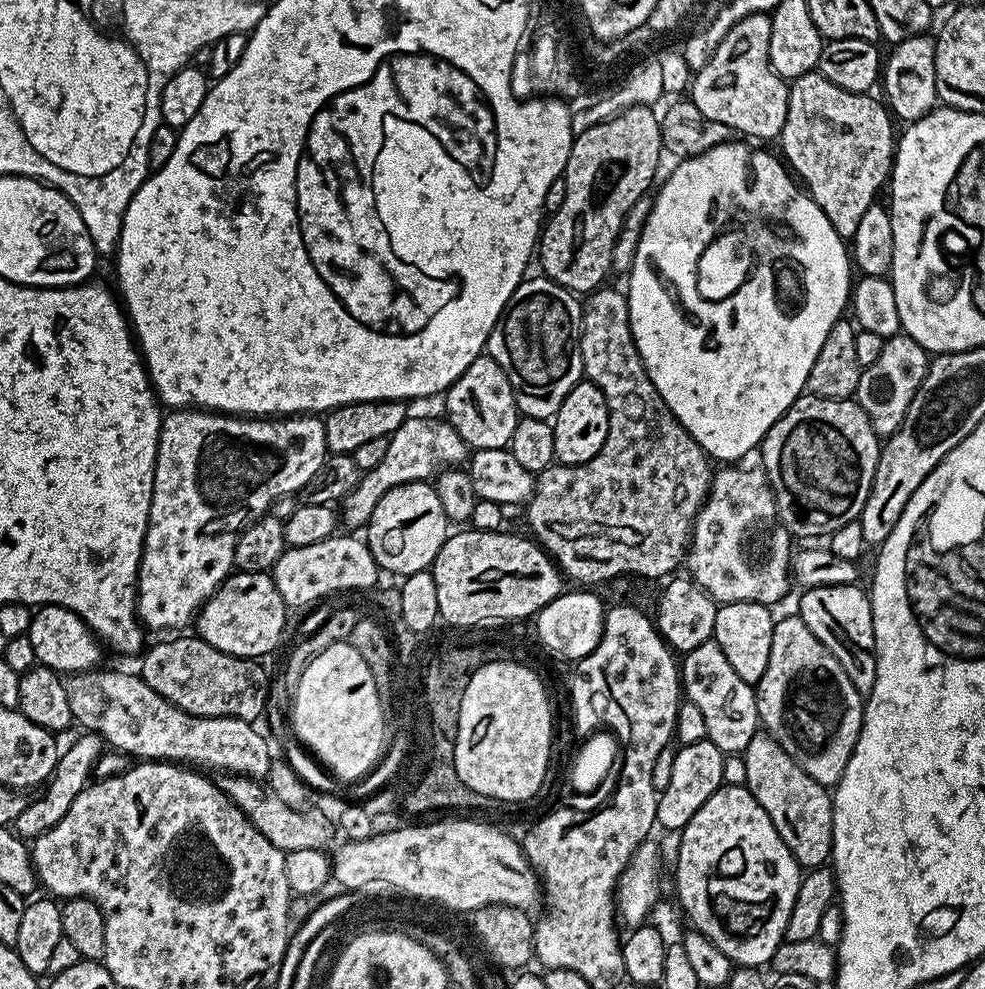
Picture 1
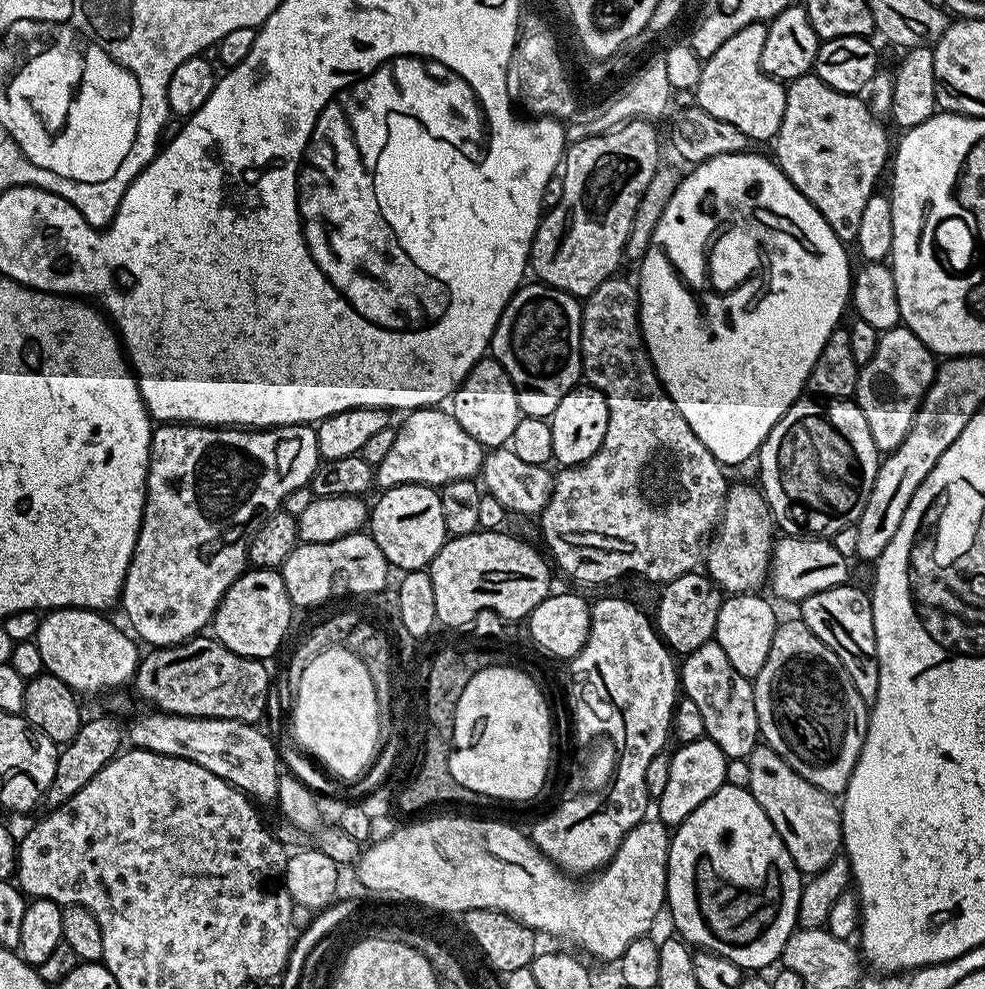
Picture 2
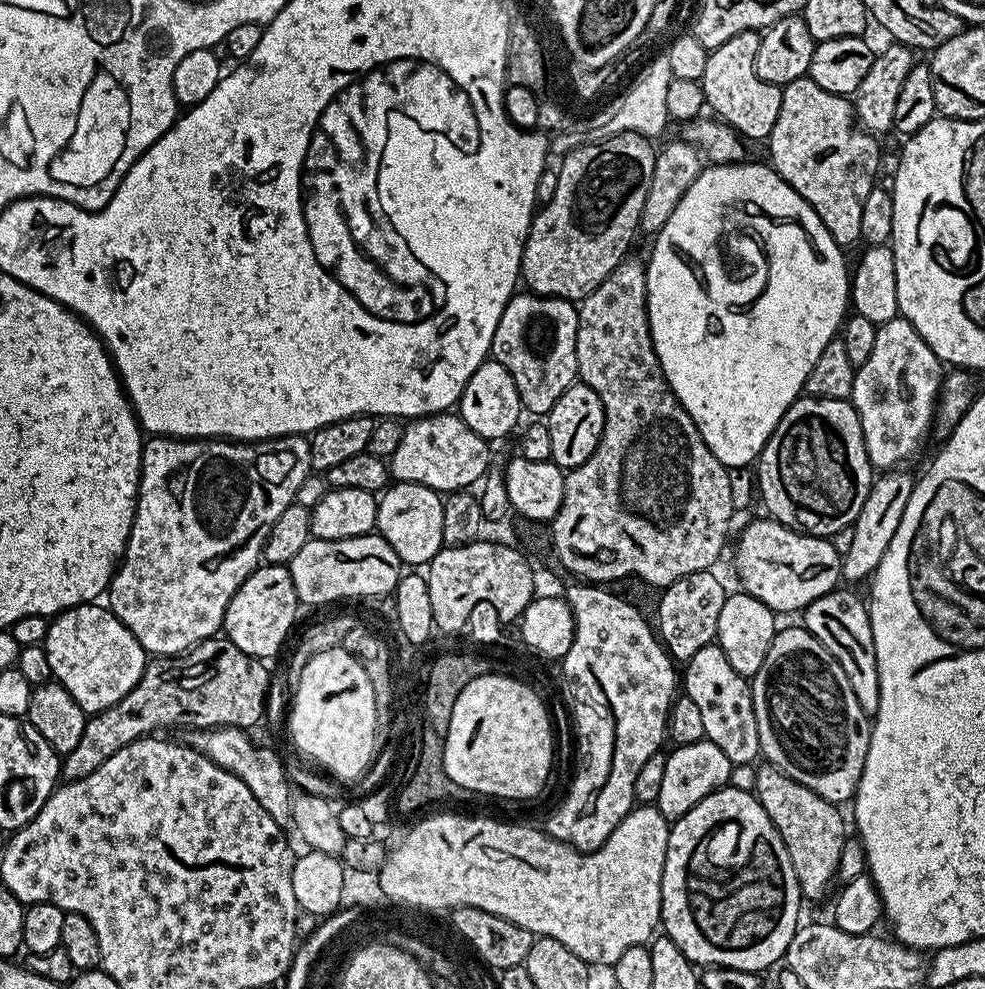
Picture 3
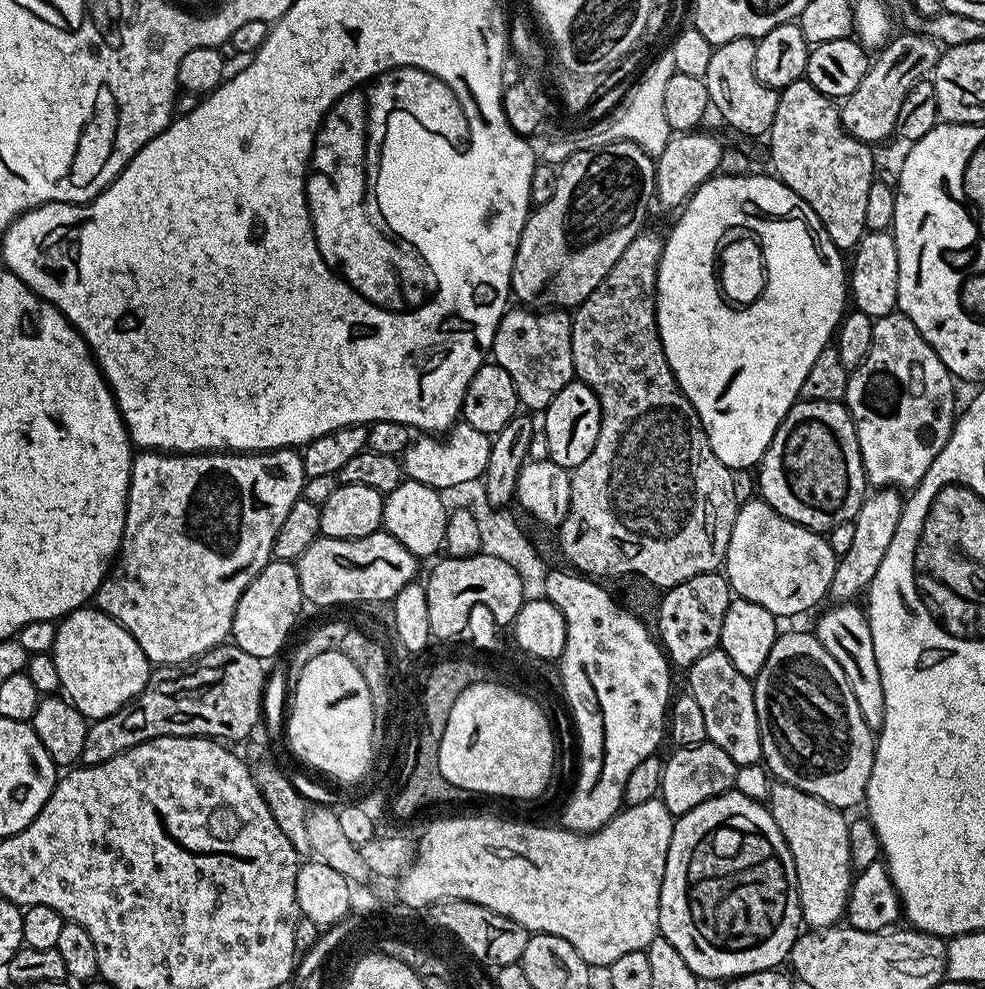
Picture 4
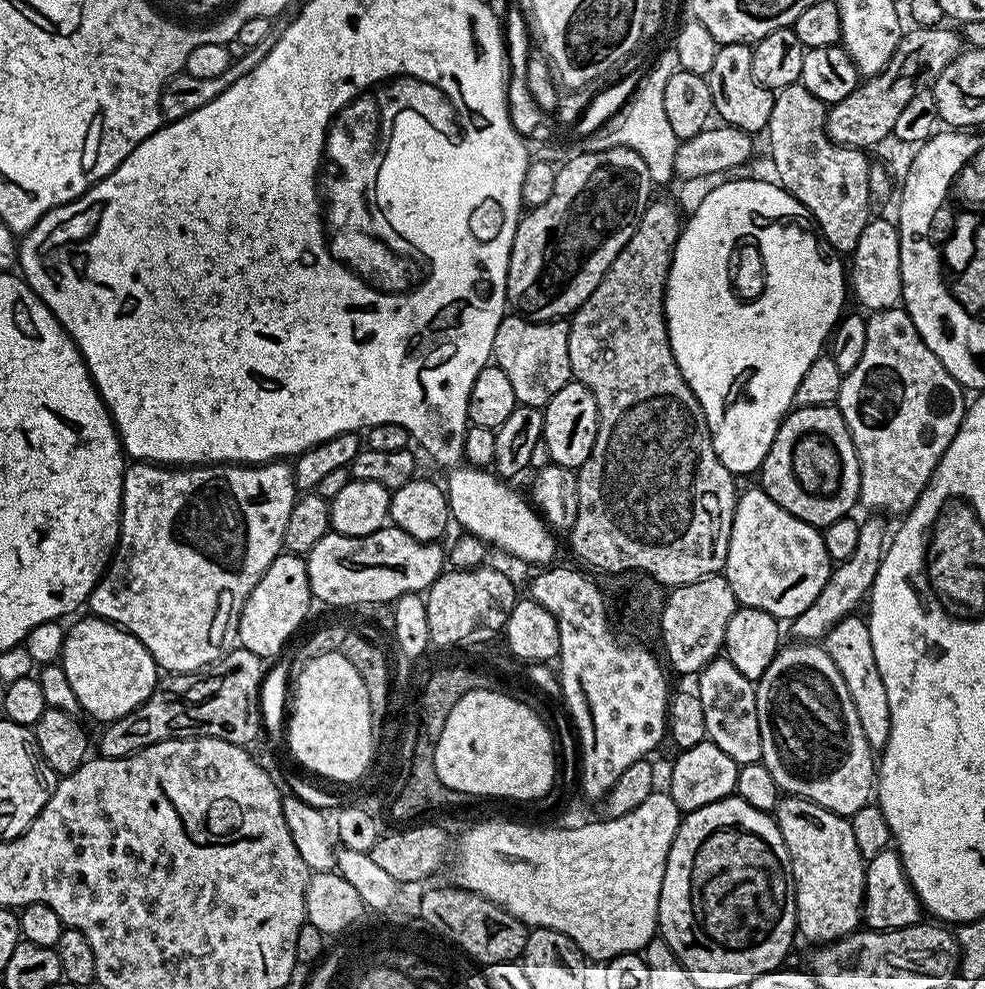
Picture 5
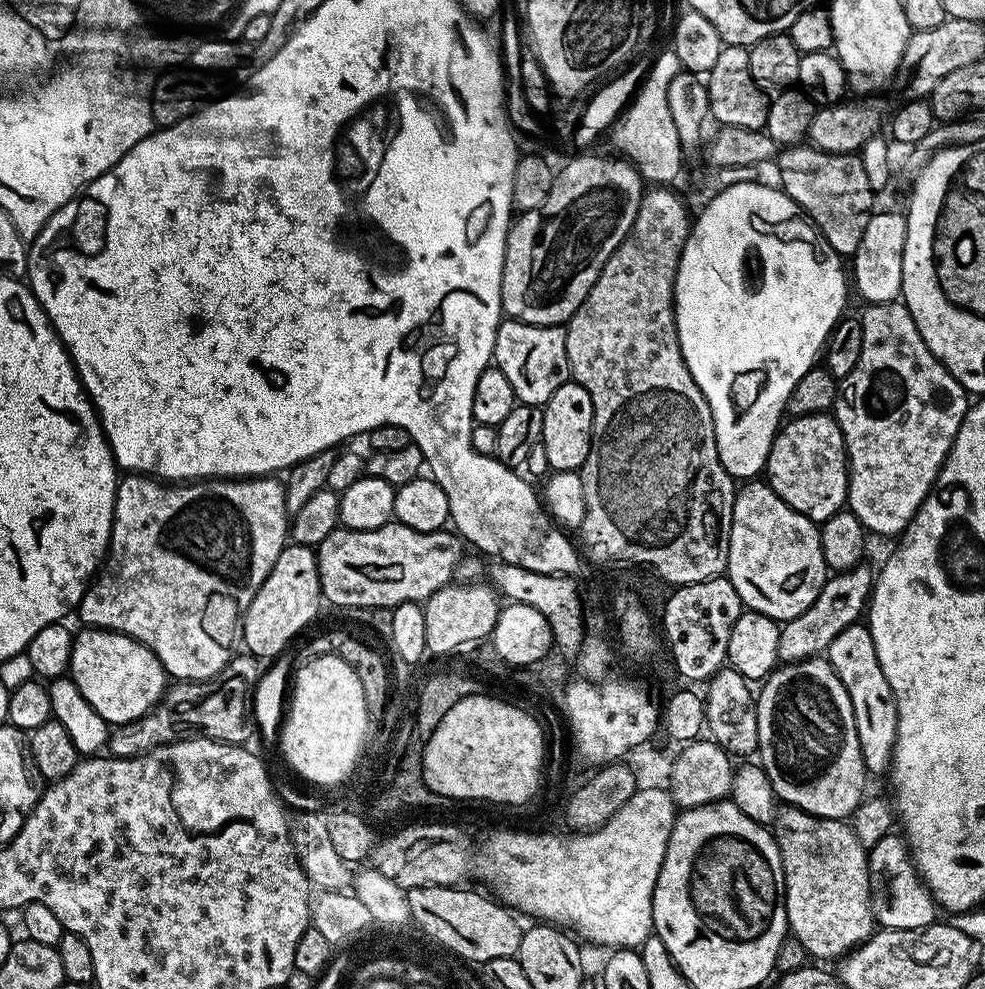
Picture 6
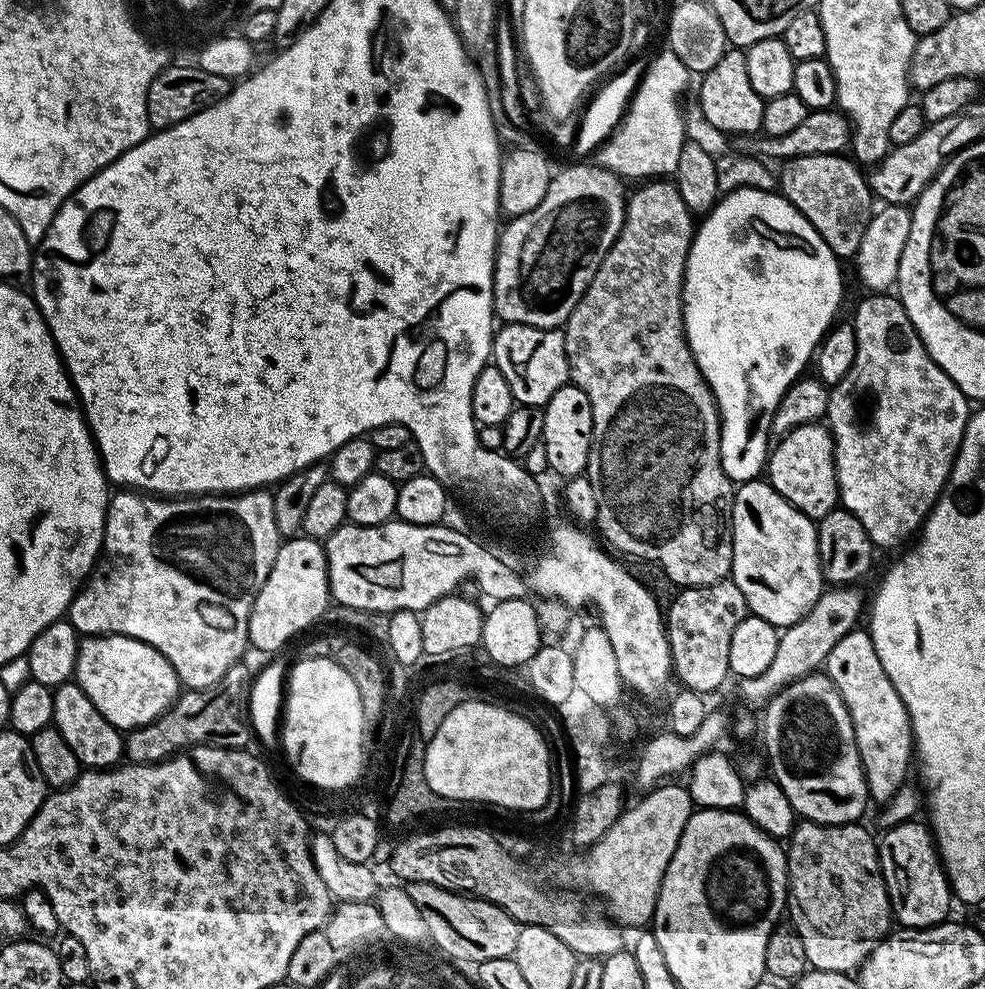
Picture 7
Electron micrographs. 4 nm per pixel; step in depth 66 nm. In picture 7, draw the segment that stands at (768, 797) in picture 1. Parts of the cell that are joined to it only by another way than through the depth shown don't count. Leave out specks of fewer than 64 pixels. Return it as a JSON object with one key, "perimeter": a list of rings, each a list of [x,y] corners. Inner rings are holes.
{"perimeter":[[[801,819],[786,840],[788,857],[788,902],[786,916],[806,950],[809,965],[818,970],[855,973],[874,946],[893,927],[892,907],[886,894],[886,882],[880,869],[877,841],[863,828],[863,823],[816,824]]]}

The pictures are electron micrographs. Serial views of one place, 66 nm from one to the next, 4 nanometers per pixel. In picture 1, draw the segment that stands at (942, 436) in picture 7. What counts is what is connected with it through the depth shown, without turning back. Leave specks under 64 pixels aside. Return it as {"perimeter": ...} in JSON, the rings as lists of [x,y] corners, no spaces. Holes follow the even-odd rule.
{"perimeter":[[[897,334],[885,339],[882,355],[861,371],[854,399],[870,418],[877,436],[887,438],[896,433],[902,418],[906,418],[906,410],[918,386],[922,386],[922,378],[926,378],[929,363],[929,353],[924,351],[923,346],[914,342],[914,338]]]}

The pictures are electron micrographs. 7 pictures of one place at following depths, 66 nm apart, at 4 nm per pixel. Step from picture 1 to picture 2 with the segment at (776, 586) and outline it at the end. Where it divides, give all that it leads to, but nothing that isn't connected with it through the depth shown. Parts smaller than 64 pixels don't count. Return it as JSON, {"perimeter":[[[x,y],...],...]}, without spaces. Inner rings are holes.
{"perimeter":[[[755,483],[736,484],[729,487],[724,499],[724,509],[714,535],[706,544],[707,575],[717,588],[728,594],[752,594],[765,587],[772,566],[774,524],[770,519],[764,493]]]}

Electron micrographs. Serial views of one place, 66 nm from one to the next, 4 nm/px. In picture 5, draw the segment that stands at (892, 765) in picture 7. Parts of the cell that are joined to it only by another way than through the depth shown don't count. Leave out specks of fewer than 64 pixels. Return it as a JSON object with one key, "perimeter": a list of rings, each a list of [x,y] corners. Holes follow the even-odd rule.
{"perimeter":[[[853,614],[842,618],[842,622],[838,622],[834,630],[824,637],[822,644],[828,649],[834,666],[838,666],[838,674],[842,674],[846,690],[850,690],[850,702],[854,702],[854,710],[858,710],[858,722],[862,722],[862,734],[866,734],[866,742],[873,750],[882,750],[890,738],[890,698],[886,698],[882,674],[878,674],[868,621],[861,617],[859,620],[858,617]]]}

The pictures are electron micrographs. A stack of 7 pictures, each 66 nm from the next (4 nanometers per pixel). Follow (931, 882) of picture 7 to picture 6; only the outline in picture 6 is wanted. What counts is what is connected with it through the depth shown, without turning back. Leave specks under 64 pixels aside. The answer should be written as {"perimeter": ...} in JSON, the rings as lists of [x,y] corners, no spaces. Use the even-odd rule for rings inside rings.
{"perimeter":[[[890,834],[875,844],[868,854],[868,869],[872,878],[872,914],[881,929],[918,930],[937,923],[936,899],[924,883],[912,849],[903,835]]]}

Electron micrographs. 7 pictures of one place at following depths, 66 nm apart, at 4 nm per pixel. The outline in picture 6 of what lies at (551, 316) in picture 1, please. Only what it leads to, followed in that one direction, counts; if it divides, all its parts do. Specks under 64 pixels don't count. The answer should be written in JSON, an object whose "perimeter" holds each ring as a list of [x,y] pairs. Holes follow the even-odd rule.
{"perimeter":[[[505,319],[496,331],[492,351],[495,367],[506,374],[521,404],[547,404],[549,398],[570,376],[566,358],[566,334],[564,328],[551,324],[524,324],[520,320]]]}

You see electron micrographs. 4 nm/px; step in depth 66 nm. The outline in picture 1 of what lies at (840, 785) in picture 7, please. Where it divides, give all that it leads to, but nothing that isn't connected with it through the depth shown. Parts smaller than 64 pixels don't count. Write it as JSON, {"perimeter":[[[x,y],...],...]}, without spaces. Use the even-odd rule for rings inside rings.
{"perimeter":[[[799,615],[784,616],[781,620],[779,617],[773,623],[770,662],[766,662],[766,674],[762,674],[755,690],[763,731],[773,736],[778,746],[782,746],[786,754],[790,754],[790,758],[810,774],[810,778],[825,786],[835,786],[846,770],[846,762],[850,762],[854,754],[858,734],[864,725],[865,701],[862,694],[854,690],[854,682],[846,678],[846,670],[842,670],[838,658],[834,658],[818,638],[814,638],[810,626],[806,626]]]}

